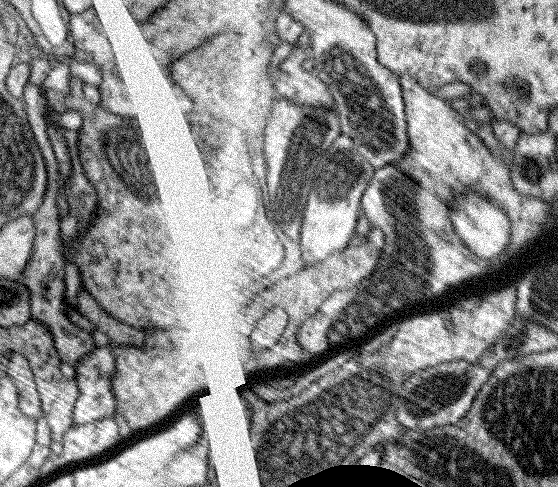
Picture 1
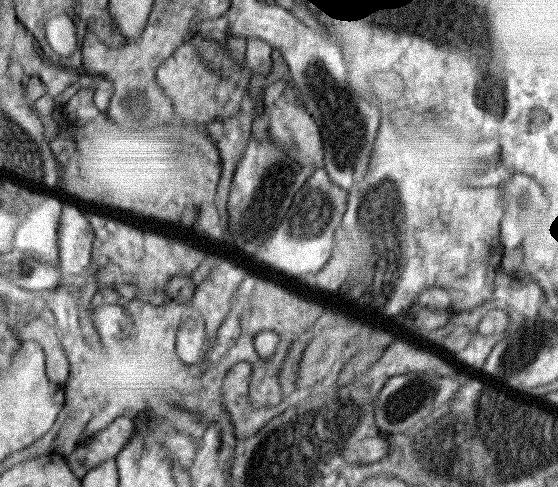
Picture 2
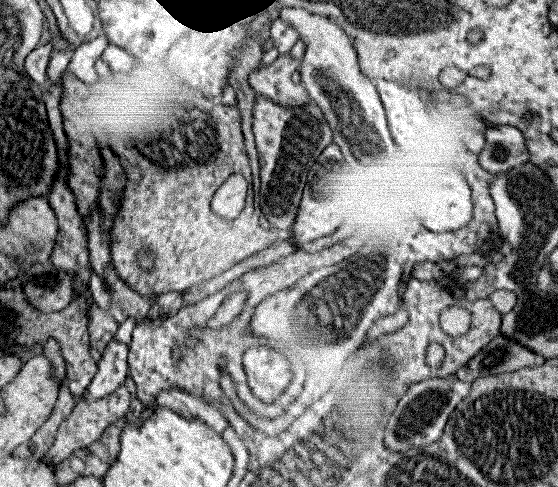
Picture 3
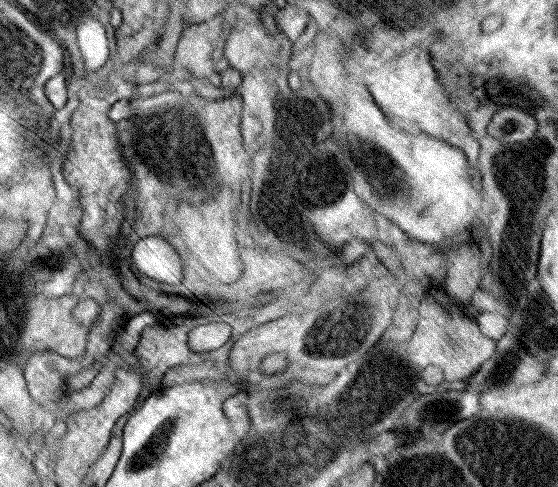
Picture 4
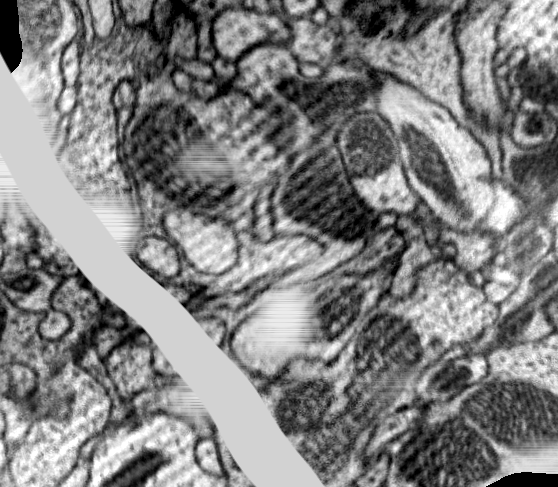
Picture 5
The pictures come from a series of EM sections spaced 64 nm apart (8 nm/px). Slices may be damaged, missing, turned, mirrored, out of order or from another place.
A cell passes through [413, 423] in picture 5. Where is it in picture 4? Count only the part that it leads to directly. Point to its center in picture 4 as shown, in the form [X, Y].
[388, 441]

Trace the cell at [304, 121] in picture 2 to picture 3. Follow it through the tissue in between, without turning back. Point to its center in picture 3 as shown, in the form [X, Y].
[274, 83]

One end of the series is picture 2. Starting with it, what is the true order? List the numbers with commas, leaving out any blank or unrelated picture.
2, 1, 3, 4, 5

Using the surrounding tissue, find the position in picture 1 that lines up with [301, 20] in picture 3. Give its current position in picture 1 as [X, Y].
[310, 6]

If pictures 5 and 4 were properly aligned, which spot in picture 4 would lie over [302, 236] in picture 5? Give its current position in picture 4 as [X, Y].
[288, 260]

